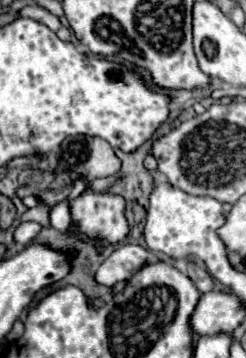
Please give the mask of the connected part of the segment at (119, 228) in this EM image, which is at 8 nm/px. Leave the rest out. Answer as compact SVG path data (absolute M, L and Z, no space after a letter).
M86 190L70 202L70 212L80 230L88 236L102 236L108 242L120 242L128 234L124 200L120 200L120 196Z

